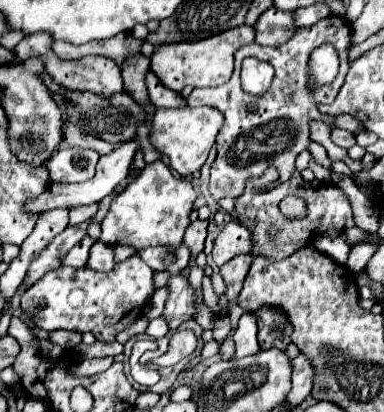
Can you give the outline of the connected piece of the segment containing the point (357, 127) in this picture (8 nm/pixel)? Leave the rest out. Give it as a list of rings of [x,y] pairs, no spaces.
[[[349,114],[337,116],[337,126],[343,128],[343,130],[349,130],[349,132],[353,132],[353,134],[359,134],[359,132],[365,130],[365,126],[361,126],[361,122],[357,122],[357,118],[353,118],[353,116],[349,116]]]

